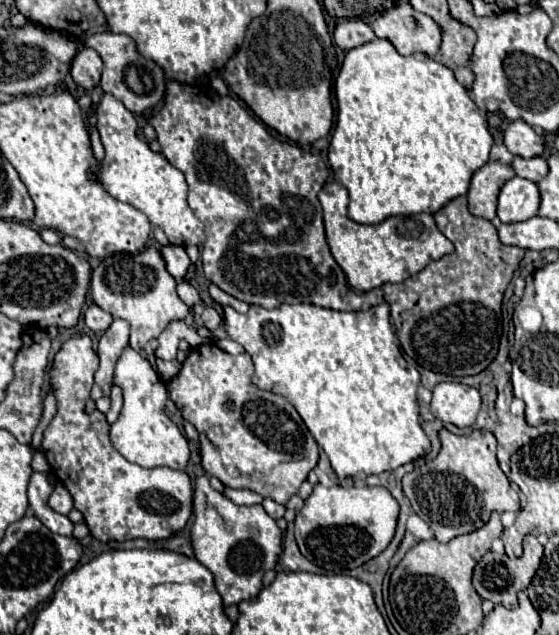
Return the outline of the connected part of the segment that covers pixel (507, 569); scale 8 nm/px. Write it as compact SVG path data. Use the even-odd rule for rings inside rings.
M529 534L525 538L525 546L523 546L523 556L519 556L517 560L511 560L507 554L495 554L495 552L487 552L475 566L475 574L473 574L473 586L477 590L477 594L485 600L491 600L495 604L501 604L505 608L515 608L517 606L517 594L521 590L525 590L529 586L529 582L533 580L539 564L543 558L543 546L539 544L537 536Z

